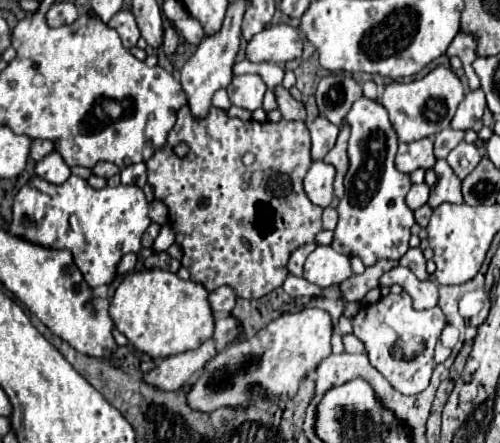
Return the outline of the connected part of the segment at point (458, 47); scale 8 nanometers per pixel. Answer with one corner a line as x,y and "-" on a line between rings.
458,33
454,37
454,41
450,43
446,57
460,57
460,61
464,65
465,75
468,78
469,88
476,91
480,87
480,79
472,71
472,61
476,59
476,39
468,33

